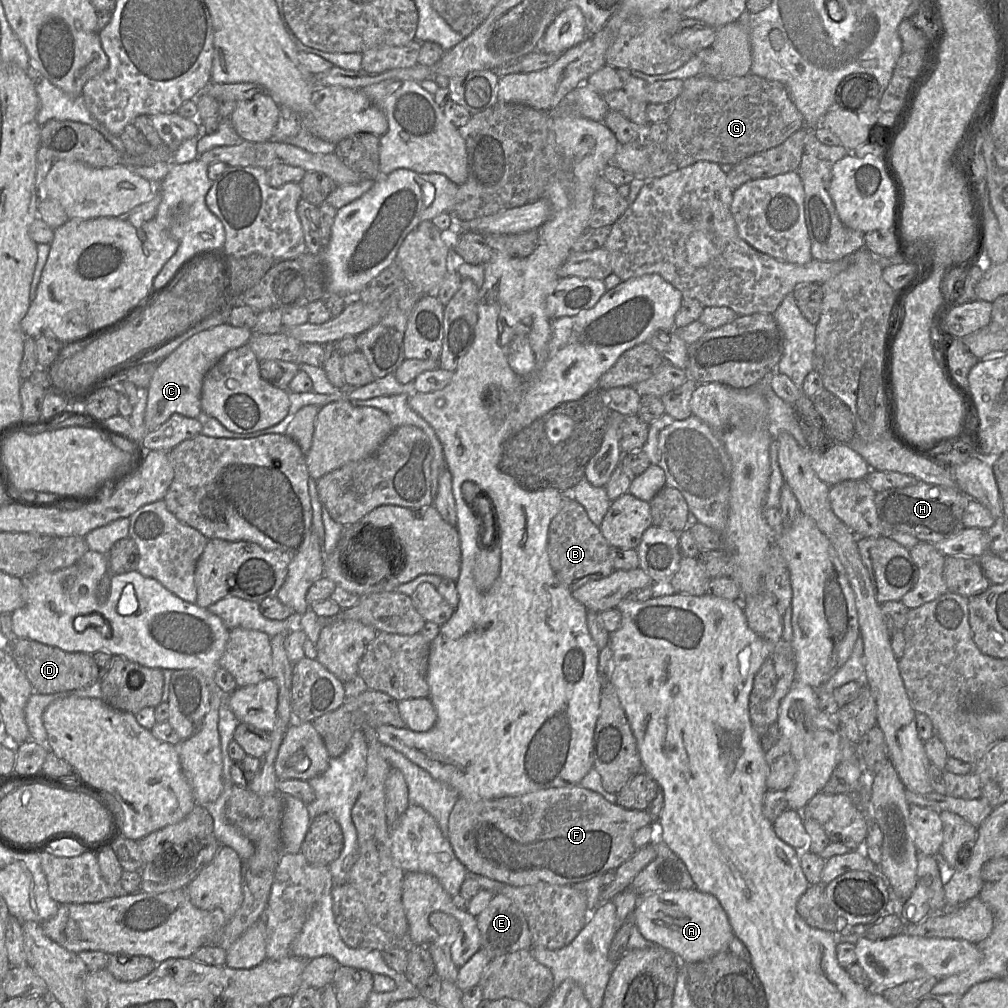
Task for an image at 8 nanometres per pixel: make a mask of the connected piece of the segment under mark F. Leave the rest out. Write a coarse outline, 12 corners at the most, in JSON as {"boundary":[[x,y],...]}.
{"boundary":[[576,785],[460,797],[469,873],[518,887],[616,870],[653,823]]}

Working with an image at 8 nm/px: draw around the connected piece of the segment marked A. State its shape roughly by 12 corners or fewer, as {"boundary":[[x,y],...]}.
{"boundary":[[696,888],[640,897],[632,919],[682,964],[729,951],[718,899]]}

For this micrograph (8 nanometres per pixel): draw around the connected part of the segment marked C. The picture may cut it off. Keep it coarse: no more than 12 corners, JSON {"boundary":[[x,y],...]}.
{"boundary":[[221,324],[159,363],[144,417],[156,430],[175,413],[198,418],[205,375],[251,329]]}

